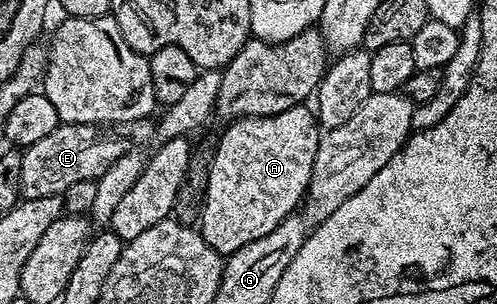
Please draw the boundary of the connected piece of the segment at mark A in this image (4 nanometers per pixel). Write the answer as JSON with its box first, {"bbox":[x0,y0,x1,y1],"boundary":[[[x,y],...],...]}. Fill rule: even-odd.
{"bbox":[198,106,322,258],"boundary":[[[308,106],[282,110],[282,114],[273,116],[246,116],[242,120],[231,121],[225,128],[228,129],[221,134],[216,153],[210,156],[208,189],[198,231],[215,252],[227,258],[242,246],[266,237],[301,207],[314,170],[314,154],[318,154],[322,129],[313,109]]]}

